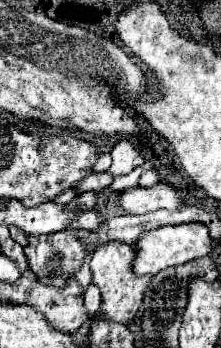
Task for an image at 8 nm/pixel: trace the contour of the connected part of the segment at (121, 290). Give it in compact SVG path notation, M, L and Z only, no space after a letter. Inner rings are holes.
M107 242L105 246L97 246L91 258L91 272L93 272L93 282L101 290L101 310L99 318L129 324L145 296L145 290L149 286L149 278L137 278L133 274L133 244L125 246L123 242Z

